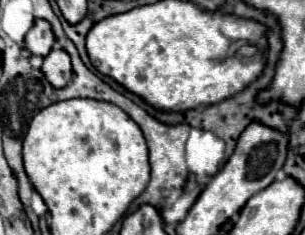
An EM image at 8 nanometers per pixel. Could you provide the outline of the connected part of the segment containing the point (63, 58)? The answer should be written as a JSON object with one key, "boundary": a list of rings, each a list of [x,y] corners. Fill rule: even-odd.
{"boundary":[[[53,49],[43,59],[41,73],[45,73],[45,81],[49,81],[49,85],[53,85],[53,89],[63,89],[73,77],[69,55],[63,49]]]}

